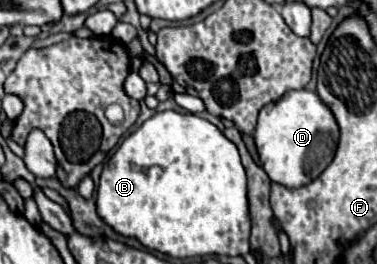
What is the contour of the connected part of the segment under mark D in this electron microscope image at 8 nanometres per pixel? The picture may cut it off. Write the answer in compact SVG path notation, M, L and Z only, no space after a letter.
M308 89L288 91L260 111L254 141L268 177L274 183L294 189L314 181L330 165L338 145L338 123L316 93Z

